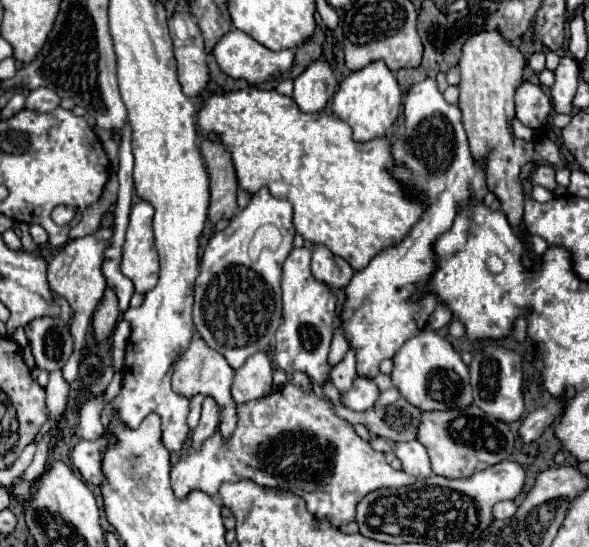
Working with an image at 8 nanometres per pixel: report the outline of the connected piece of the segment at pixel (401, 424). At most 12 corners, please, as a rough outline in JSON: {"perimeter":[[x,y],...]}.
{"perimeter":[[332,386],[334,412],[392,442],[418,438],[422,412],[404,398],[366,412],[348,410]]}

